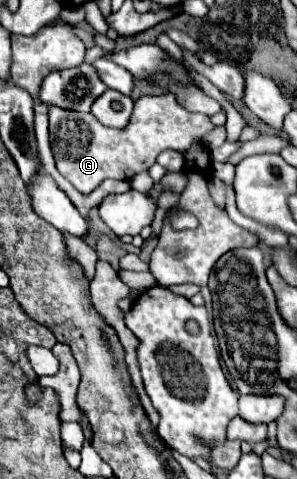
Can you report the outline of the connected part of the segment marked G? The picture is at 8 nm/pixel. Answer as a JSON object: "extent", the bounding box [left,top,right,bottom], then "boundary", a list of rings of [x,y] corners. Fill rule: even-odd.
{"extent":[49,93,213,193],"boundary":[[[175,93],[159,97],[139,97],[135,101],[127,127],[115,129],[101,125],[91,113],[63,111],[49,107],[49,141],[55,157],[57,171],[71,181],[81,193],[91,193],[105,179],[131,179],[155,163],[157,155],[165,149],[187,151],[193,141],[203,139],[213,129],[213,123],[203,113],[191,113],[179,105]]]}

